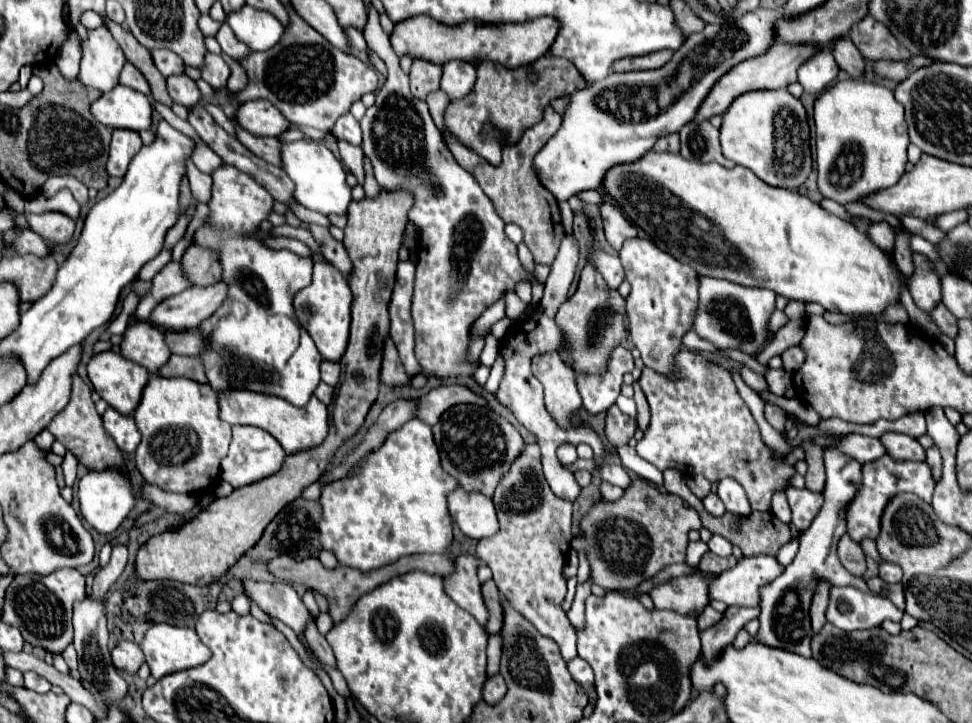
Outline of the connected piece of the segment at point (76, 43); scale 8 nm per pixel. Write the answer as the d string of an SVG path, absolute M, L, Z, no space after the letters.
M76 32L70 34L68 42L64 42L58 52L55 64L65 78L74 79L79 73L82 50L80 50L80 36Z

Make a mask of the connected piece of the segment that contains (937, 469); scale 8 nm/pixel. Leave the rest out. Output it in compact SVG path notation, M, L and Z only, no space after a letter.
M936 446L926 450L926 462L934 474L934 482L938 482L940 474L942 474L942 456L940 456L940 450Z

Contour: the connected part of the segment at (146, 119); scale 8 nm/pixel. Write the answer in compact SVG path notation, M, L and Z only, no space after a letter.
M114 86L92 104L94 118L110 128L148 130L152 126L152 104L142 92L128 86Z

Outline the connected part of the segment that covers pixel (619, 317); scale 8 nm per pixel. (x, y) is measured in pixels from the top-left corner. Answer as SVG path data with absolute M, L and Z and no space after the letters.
M586 262L584 270L580 272L578 290L574 296L564 302L556 314L556 324L566 334L566 350L560 354L568 366L574 370L598 374L606 368L608 354L614 346L618 346L626 332L626 308L624 298L618 294L618 290L608 288L600 272L592 266L592 262Z

